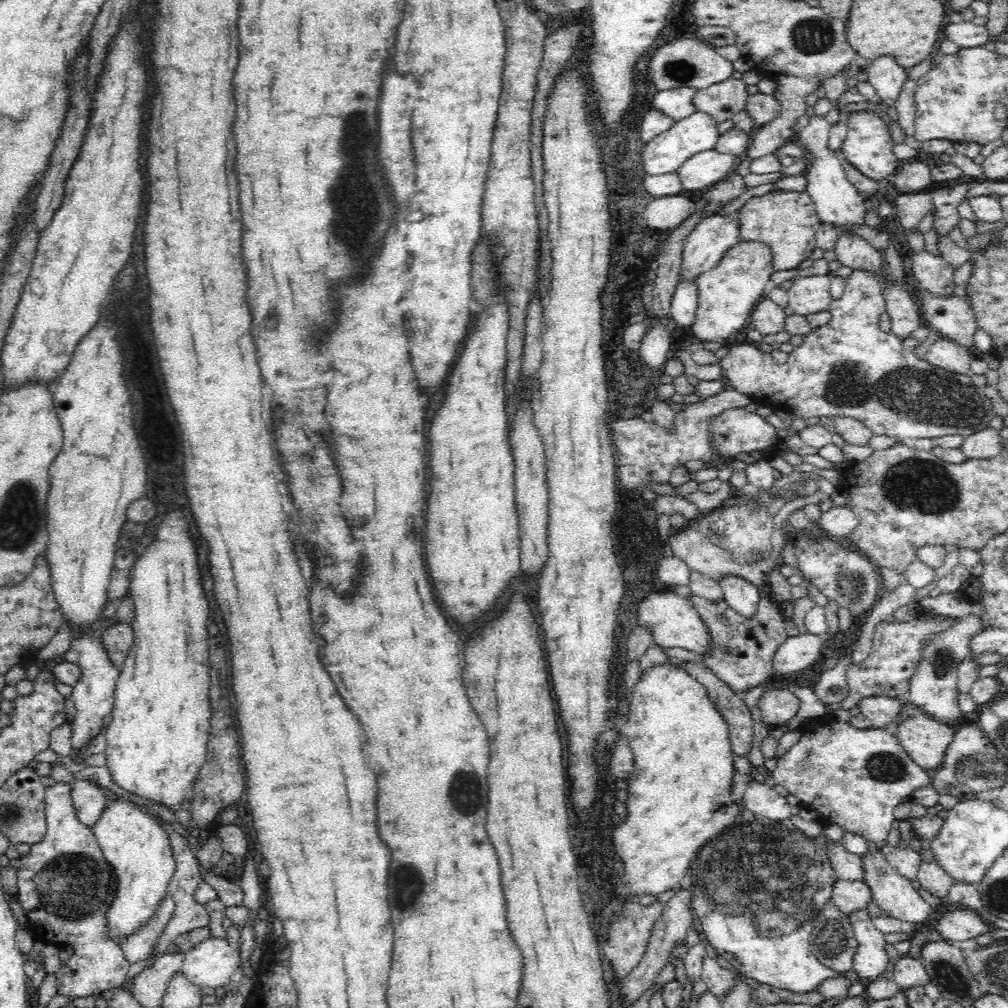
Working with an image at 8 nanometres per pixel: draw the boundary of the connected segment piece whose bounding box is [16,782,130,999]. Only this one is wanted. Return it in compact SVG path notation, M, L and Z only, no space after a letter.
M54 782L45 788L45 816L47 829L43 840L39 844L32 845L31 849L20 858L16 897L26 910L27 922L35 939L52 943L52 946L72 946L71 957L54 973L59 994L75 999L113 990L124 983L130 968L130 962L124 957L122 937L120 933L113 937L110 935L110 925L106 917L116 900L118 878L103 855L93 830L84 826L76 817L70 784Z

